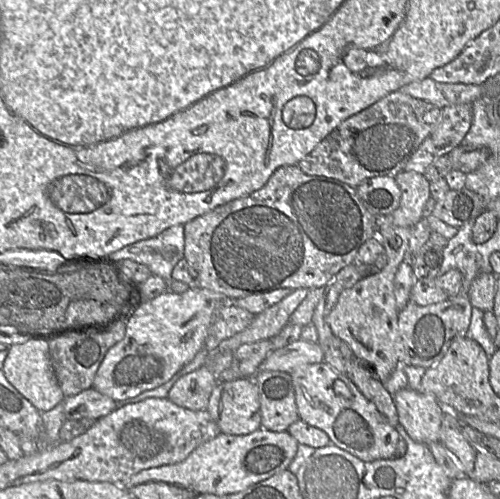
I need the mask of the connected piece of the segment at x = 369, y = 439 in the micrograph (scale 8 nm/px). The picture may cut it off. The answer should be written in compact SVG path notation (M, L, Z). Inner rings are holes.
M324 361L299 366L289 374L294 386L299 419L324 431L330 444L362 461L395 457L400 434L379 416L375 407L345 374Z

